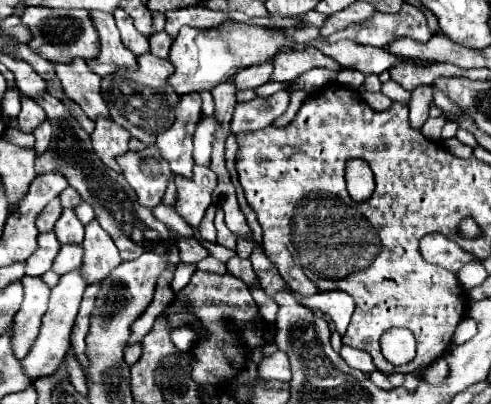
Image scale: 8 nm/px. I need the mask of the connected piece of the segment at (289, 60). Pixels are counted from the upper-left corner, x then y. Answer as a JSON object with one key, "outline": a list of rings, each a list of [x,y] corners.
{"outline":[[[299,48],[293,52],[281,52],[273,58],[273,82],[291,82],[303,72],[311,68],[329,68],[329,70],[341,70],[339,62],[333,62],[333,58],[321,54],[317,48]]]}

